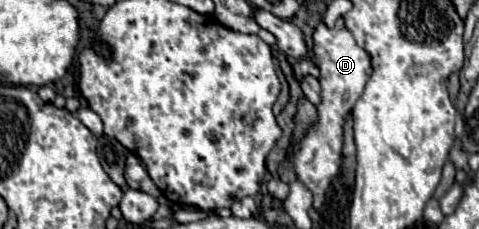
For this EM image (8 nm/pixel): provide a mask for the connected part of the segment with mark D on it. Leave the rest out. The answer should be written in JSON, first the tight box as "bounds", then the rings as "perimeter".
{"bounds":[294,19,370,209],"perimeter":[[[336,19],[336,25],[328,29],[324,23],[314,31],[314,53],[320,69],[320,85],[322,85],[322,103],[318,105],[318,123],[310,127],[306,139],[294,147],[294,171],[298,179],[314,193],[314,207],[320,209],[324,203],[324,193],[330,181],[340,171],[342,161],[342,125],[348,111],[360,99],[366,81],[370,79],[370,57],[366,51],[358,47],[352,33],[342,25],[342,19]]]}

